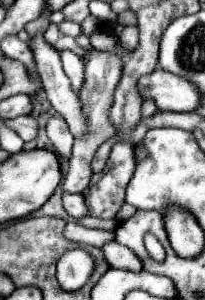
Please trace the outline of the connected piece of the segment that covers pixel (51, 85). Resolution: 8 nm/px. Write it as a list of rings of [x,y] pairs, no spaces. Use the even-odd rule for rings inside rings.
[[[42,33],[30,37],[30,49],[34,53],[36,71],[42,79],[44,91],[48,93],[48,101],[64,117],[72,135],[84,137],[88,129],[88,119],[82,111],[82,101],[78,97],[78,91],[72,89],[70,79],[62,69],[60,53],[46,43]]]

